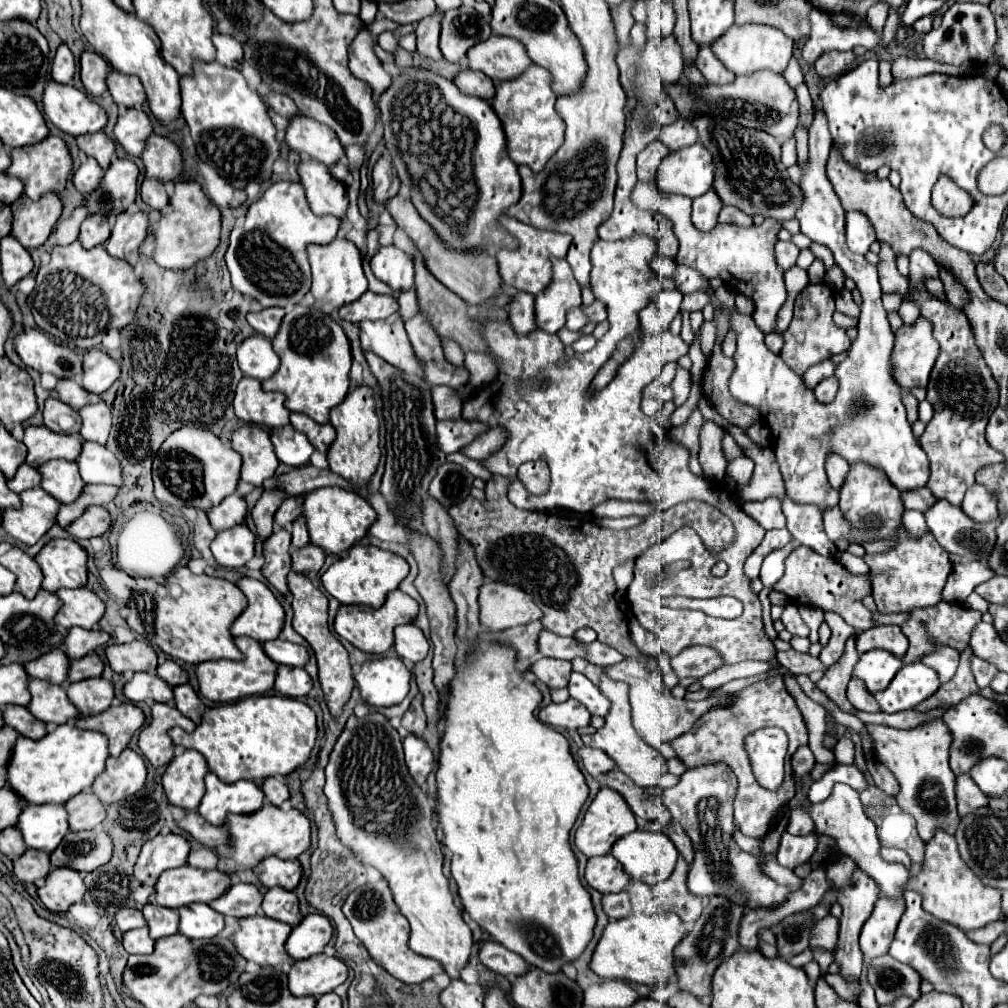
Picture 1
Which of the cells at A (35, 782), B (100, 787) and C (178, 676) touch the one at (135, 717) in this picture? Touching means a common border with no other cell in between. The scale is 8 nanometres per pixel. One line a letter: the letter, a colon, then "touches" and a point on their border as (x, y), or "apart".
A: touches (95, 731)
B: touches (120, 753)
C: apart

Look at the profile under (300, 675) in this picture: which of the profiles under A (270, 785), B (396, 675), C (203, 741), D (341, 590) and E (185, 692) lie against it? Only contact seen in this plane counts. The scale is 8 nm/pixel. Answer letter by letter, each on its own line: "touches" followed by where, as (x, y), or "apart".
A: apart
B: apart
C: touches (291, 697)
D: apart
E: apart

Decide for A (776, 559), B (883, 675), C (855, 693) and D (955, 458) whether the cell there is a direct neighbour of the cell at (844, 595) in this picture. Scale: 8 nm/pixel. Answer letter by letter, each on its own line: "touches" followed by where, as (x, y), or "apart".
A: touches (784, 566)
B: apart
C: apart
D: apart

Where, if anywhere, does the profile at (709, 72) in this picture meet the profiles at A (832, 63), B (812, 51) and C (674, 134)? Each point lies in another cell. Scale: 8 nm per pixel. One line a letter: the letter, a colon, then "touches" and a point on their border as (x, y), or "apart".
A: apart
B: apart
C: apart

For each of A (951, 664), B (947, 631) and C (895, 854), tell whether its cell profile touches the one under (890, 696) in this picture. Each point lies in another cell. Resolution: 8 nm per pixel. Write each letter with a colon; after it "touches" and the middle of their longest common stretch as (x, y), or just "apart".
A: touches (934, 670)
B: touches (911, 662)
C: apart

